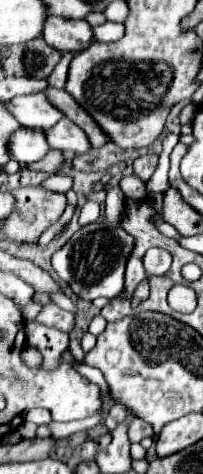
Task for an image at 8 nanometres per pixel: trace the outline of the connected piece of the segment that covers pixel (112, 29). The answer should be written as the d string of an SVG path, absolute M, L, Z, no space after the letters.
M106 21L104 25L94 27L92 31L94 31L94 35L96 35L96 41L110 43L110 41L118 41L118 39L124 35L124 25L122 25L122 23L112 23L112 21Z

